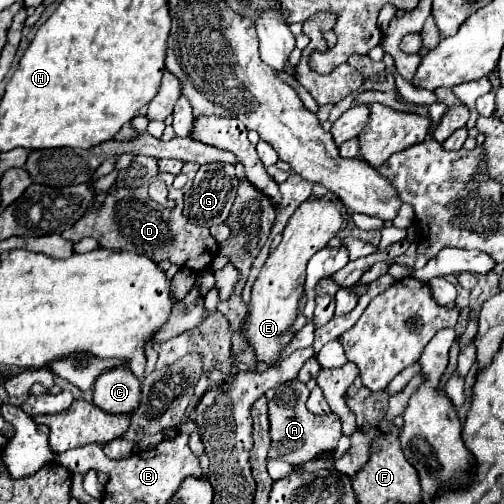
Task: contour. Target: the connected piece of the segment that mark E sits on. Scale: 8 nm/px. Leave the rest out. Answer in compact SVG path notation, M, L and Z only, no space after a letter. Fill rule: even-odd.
M326 195L324 199L306 199L296 213L290 217L280 245L270 253L266 259L256 283L252 285L252 299L250 299L250 311L244 321L244 339L252 345L256 363L264 363L268 367L278 367L282 361L284 347L294 339L294 331L290 329L292 323L298 317L300 299L304 293L304 281L306 281L306 263L308 259L326 247L326 243L336 237L342 229L342 211L344 205L336 199L336 195Z

